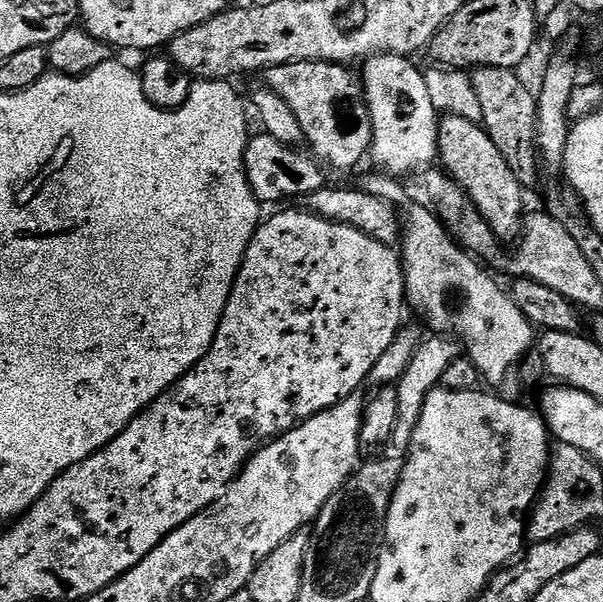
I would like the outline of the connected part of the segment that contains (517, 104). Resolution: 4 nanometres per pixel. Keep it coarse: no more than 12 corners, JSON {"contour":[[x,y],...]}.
{"contour":[[516,69],[471,70],[484,130],[522,183],[538,169],[537,94]]}

